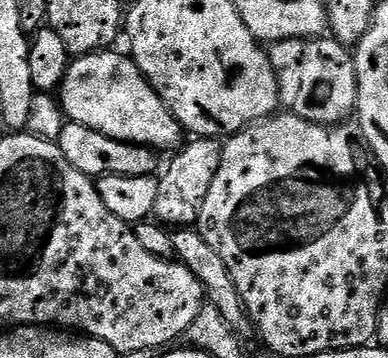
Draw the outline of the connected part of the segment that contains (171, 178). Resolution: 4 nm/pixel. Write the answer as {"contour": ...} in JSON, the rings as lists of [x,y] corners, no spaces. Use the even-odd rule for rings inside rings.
{"contour":[[[193,137],[188,141],[171,155],[173,158],[168,162],[168,171],[159,175],[158,200],[154,200],[152,212],[155,221],[168,228],[195,227],[202,200],[206,200],[206,192],[210,192],[210,183],[214,181],[218,167],[222,165],[224,148],[217,139]]]}

